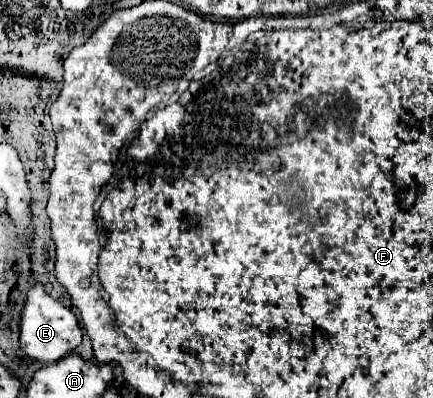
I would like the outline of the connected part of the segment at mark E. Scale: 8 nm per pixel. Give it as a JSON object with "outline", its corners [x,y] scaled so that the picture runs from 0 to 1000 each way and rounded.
{"outline":[[[76,709],[62,744],[58,744],[44,834],[48,834],[48,844],[44,844],[48,884],[58,894],[67,894],[72,905],[85,905],[85,910],[99,910],[99,915],[122,915],[122,910],[150,899],[192,854],[192,834],[182,824],[182,809],[178,809],[173,789],[155,769],[145,769],[141,759],[118,749],[104,734],[95,709]]]}

